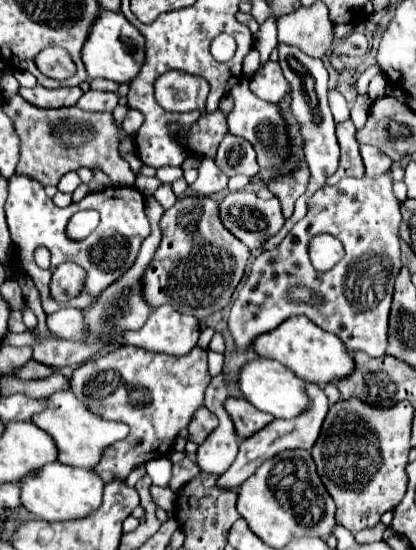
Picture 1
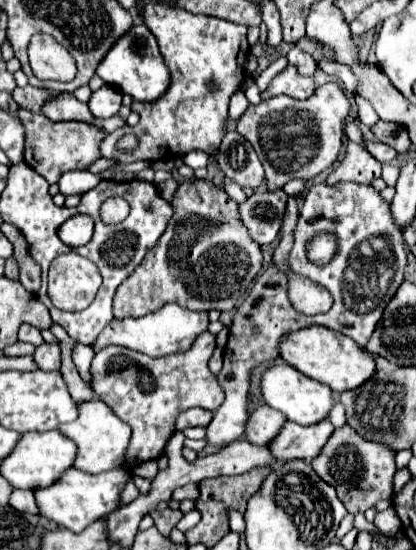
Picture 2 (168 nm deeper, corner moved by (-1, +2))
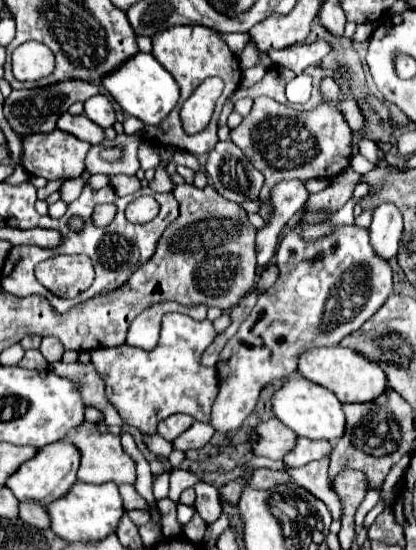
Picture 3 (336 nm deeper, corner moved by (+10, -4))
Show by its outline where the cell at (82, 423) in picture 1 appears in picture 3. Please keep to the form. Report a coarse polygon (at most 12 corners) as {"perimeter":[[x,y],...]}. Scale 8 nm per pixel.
{"perimeter":[[82,422],[68,432],[82,452],[78,478],[134,484],[136,462],[116,434]]}

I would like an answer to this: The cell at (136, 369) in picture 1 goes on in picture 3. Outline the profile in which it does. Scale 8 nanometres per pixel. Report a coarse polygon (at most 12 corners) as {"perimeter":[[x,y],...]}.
{"perimeter":[[164,314],[154,350],[92,350],[122,420],[208,422],[210,320]]}

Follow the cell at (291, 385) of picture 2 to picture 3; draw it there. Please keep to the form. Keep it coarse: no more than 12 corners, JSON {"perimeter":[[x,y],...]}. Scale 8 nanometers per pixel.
{"perimeter":[[288,378],[274,416],[310,440],[338,440],[346,416],[336,394]]}

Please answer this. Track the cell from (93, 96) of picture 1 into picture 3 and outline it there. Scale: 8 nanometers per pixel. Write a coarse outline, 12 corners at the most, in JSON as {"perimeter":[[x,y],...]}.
{"perimeter":[[106,94],[84,102],[84,114],[102,128],[116,122]]}

